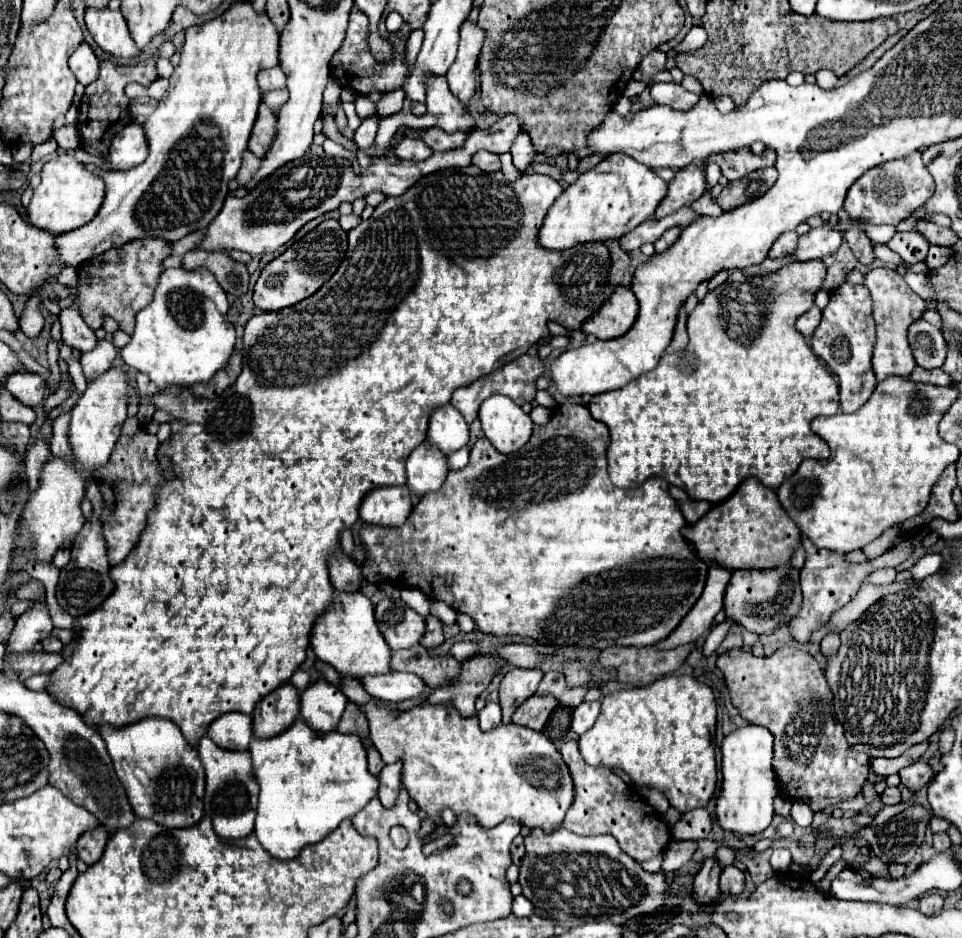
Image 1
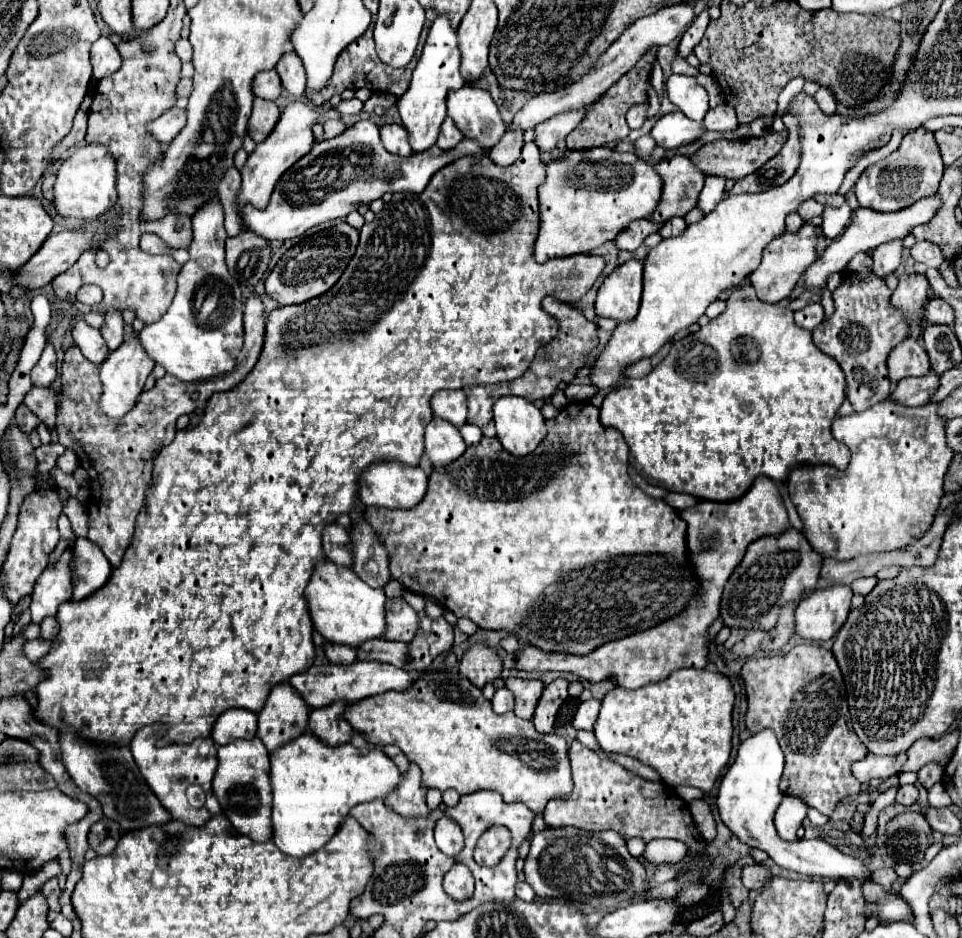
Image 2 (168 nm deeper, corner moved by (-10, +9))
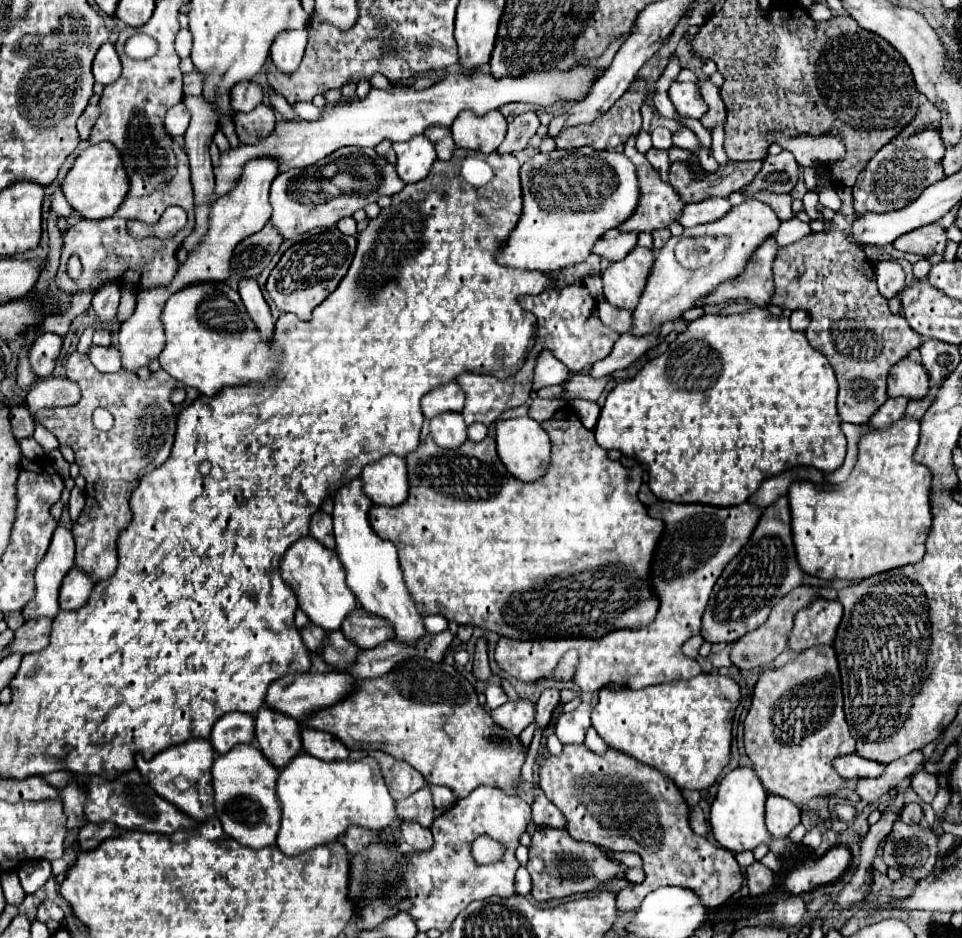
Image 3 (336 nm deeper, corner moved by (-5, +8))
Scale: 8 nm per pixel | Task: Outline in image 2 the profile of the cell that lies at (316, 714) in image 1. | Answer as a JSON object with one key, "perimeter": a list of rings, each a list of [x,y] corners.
{"perimeter":[[[336,702],[334,706],[312,710],[308,728],[312,734],[328,746],[342,746],[352,738],[352,726],[342,718],[346,704]]]}

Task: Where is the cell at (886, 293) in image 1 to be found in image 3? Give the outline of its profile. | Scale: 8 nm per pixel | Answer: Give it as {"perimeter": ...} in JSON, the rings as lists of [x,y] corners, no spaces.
{"perimeter":[[[903,357],[887,377],[887,395],[905,395],[909,399],[923,399],[931,387],[925,367],[909,357]]]}

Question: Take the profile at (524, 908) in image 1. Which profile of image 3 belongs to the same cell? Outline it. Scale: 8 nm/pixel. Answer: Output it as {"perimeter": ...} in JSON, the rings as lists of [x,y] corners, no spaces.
{"perimeter":[[[519,867],[519,871],[517,871],[515,891],[517,891],[519,895],[527,895],[527,893],[531,891],[531,877],[529,877],[529,873],[527,873],[525,867]]]}

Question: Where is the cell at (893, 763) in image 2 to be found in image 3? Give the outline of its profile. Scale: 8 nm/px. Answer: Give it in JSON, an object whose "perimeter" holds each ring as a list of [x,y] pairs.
{"perimeter":[[[855,753],[847,755],[847,757],[837,757],[833,761],[833,767],[841,777],[851,779],[851,781],[867,779],[867,777],[879,777],[887,769],[885,763],[875,763],[875,761],[863,759],[859,755],[855,755]]]}

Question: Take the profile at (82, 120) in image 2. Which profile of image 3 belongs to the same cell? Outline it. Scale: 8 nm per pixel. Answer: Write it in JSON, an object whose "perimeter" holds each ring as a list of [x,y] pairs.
{"perimeter":[[[91,101],[91,103],[87,105],[87,109],[83,111],[77,120],[77,130],[80,139],[87,140],[89,138],[91,127],[93,127],[93,123],[95,123],[95,117],[97,117],[97,103]]]}

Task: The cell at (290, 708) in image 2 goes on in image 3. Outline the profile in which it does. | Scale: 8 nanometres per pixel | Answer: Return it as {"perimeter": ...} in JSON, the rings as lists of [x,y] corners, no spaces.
{"perimeter":[[[263,705],[255,719],[255,737],[263,755],[275,767],[283,767],[287,759],[301,751],[301,727],[299,723],[267,705]]]}

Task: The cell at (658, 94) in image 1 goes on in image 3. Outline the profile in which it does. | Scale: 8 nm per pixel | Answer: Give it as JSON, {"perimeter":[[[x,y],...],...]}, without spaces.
{"perimeter":[[[675,81],[669,87],[669,99],[673,101],[677,113],[683,119],[701,119],[707,113],[707,105],[699,95],[695,83],[679,83]]]}

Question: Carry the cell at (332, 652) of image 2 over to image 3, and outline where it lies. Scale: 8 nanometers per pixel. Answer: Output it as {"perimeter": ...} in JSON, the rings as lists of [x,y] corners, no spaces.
{"perimeter":[[[309,623],[305,629],[301,629],[301,637],[307,645],[309,651],[315,651],[315,653],[321,653],[323,649],[323,643],[327,639],[327,631],[323,631],[321,627],[315,627],[313,623]]]}

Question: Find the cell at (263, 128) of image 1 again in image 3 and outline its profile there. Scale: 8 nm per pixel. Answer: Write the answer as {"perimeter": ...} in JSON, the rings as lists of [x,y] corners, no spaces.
{"perimeter":[[[261,103],[249,113],[237,113],[233,123],[241,143],[253,145],[263,141],[275,129],[275,111],[269,105]]]}

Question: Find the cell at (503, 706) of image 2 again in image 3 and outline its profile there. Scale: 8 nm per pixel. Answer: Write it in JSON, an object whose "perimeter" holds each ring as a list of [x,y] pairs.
{"perimeter":[[[489,685],[489,687],[485,689],[485,695],[487,695],[487,707],[489,707],[491,711],[497,709],[499,705],[503,705],[503,703],[507,701],[507,695],[505,695],[505,691],[503,691],[501,685]]]}

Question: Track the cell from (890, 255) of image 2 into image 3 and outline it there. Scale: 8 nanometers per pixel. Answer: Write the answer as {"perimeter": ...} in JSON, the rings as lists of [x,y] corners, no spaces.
{"perimeter":[[[877,261],[875,279],[879,285],[879,293],[885,299],[895,297],[905,287],[905,273],[897,261]]]}

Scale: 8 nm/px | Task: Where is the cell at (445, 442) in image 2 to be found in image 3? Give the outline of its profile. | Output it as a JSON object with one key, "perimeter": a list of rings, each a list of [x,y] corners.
{"perimeter":[[[443,413],[429,419],[429,435],[433,437],[437,447],[455,449],[461,447],[467,439],[467,425],[461,413]]]}

